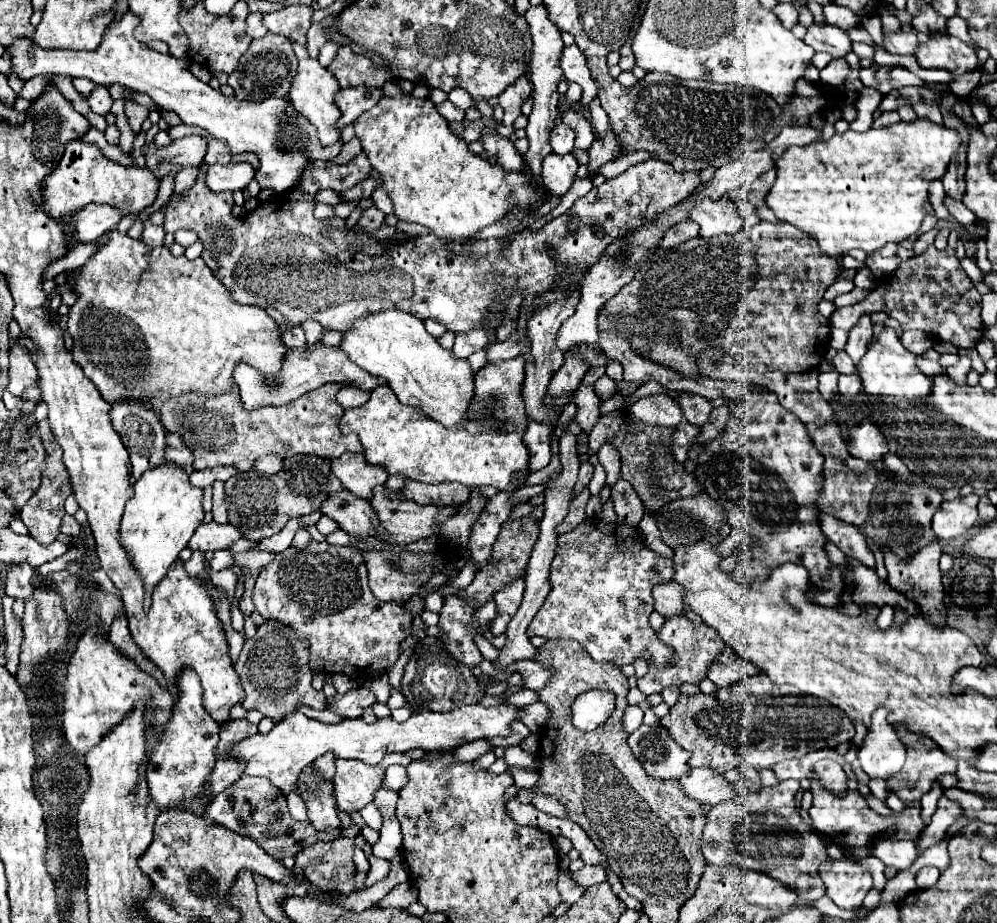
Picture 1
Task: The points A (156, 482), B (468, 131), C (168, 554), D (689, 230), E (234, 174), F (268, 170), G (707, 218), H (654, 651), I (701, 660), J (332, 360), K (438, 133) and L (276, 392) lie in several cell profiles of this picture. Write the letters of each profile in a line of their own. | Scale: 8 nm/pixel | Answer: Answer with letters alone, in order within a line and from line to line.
A C
B
D
E
F
G
H
I
J L
K

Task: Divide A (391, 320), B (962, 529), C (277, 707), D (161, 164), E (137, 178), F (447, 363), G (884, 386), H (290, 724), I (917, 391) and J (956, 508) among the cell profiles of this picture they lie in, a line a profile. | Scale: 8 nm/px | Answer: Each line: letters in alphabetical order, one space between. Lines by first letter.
A F
B J
C
D
E
G I
H

